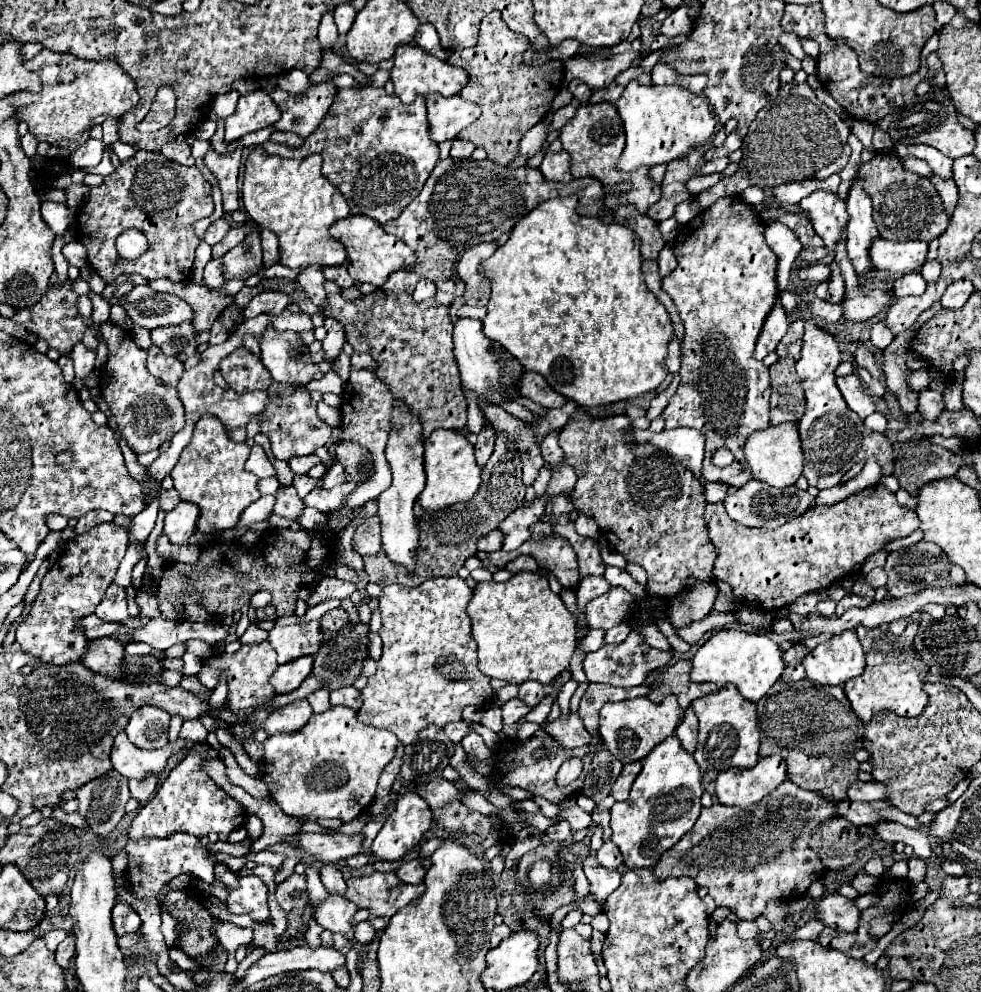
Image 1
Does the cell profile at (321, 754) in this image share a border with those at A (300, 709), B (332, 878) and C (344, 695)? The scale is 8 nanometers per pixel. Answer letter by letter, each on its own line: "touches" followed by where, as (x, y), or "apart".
A: touches (296, 730)
B: apart
C: touches (345, 706)

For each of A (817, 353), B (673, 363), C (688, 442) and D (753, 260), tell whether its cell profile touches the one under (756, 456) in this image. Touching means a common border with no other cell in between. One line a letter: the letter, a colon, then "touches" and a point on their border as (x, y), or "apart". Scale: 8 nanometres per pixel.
A: touches (800, 447)
B: apart
C: apart
D: touches (744, 452)

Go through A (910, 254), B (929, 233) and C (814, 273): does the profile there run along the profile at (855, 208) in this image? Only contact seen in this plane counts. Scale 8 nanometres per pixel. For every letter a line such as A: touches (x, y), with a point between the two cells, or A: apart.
A: touches (869, 251)
B: touches (871, 205)
C: apart

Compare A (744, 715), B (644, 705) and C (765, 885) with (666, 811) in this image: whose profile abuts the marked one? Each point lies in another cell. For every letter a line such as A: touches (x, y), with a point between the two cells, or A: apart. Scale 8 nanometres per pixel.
A: touches (697, 763)
B: touches (658, 744)
C: touches (679, 839)

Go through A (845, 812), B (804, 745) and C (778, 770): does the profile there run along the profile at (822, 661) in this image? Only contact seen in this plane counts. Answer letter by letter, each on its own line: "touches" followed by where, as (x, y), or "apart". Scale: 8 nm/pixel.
A: apart
B: touches (827, 685)
C: apart

